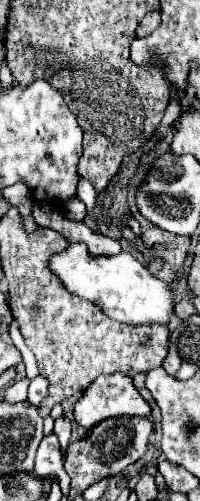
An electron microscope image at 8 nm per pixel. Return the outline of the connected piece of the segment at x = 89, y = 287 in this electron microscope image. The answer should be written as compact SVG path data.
M71 244L69 250L51 258L51 270L59 280L81 298L97 304L109 318L131 324L163 324L167 326L175 316L175 290L171 284L155 278L135 256L121 252L117 256L91 256L85 244Z

